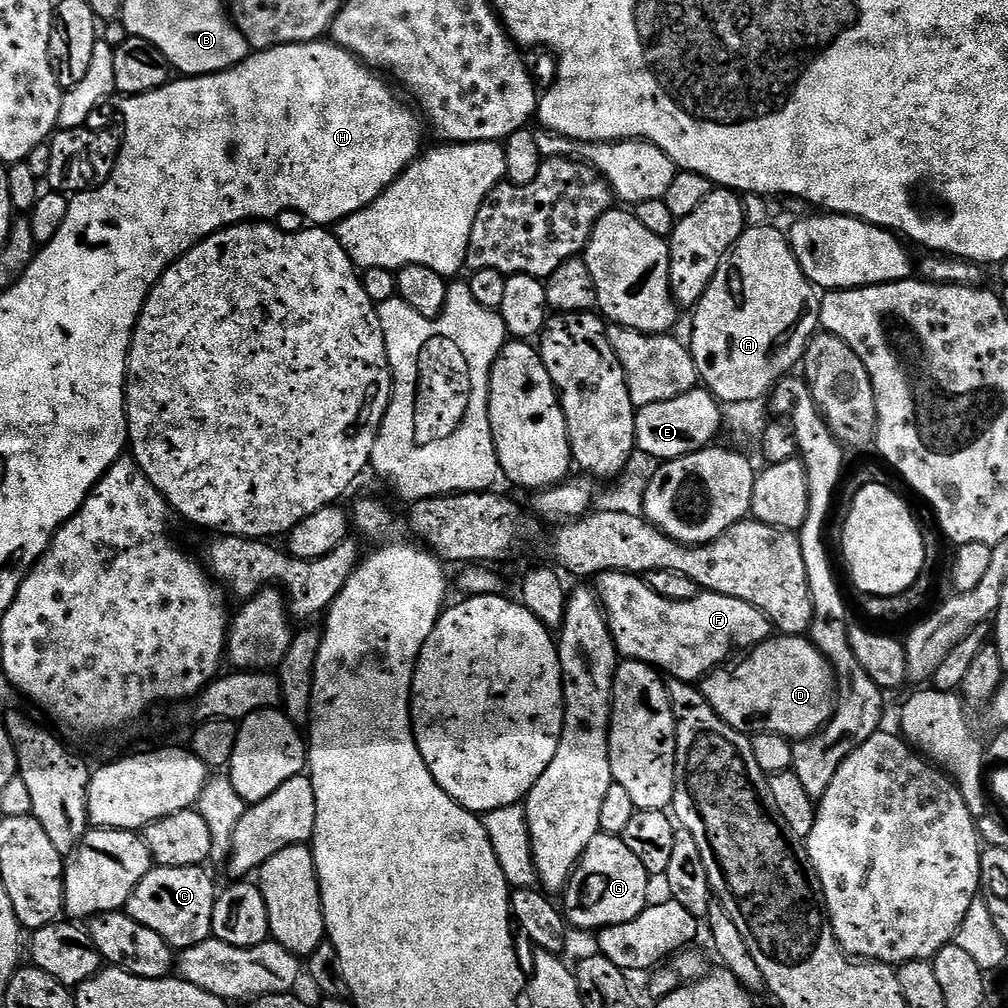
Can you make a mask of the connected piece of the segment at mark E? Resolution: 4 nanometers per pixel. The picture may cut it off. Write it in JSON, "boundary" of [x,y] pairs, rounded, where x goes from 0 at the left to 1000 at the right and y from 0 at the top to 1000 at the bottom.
{"boundary":[[[691,383],[681,391],[661,399],[649,399],[631,410],[631,443],[648,452],[651,458],[672,456],[686,448],[694,448],[707,439],[719,420],[716,402],[701,385]]]}

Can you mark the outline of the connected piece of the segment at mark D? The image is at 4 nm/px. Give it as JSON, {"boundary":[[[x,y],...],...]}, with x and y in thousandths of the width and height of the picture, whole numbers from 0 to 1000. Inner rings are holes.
{"boundary":[[[770,629],[735,655],[735,659],[703,667],[696,676],[700,696],[728,724],[739,728],[767,726],[789,736],[810,729],[829,707],[828,670],[805,634]]]}

